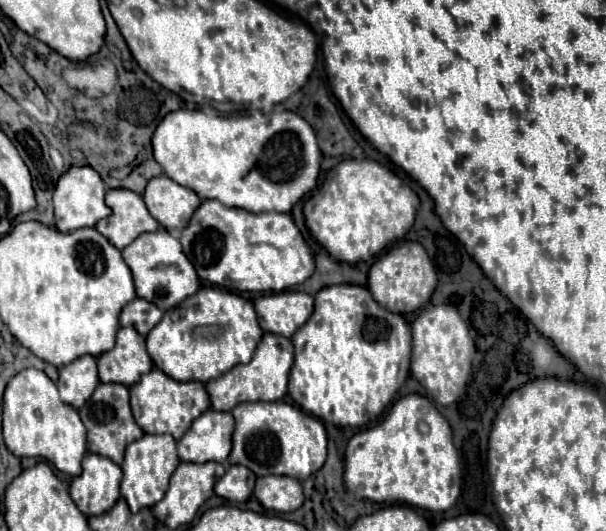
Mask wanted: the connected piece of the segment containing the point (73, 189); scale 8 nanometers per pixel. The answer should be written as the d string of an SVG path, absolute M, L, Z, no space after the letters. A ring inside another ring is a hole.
M72 167L66 171L54 189L54 211L56 211L56 229L60 233L72 233L84 227L96 227L104 217L112 215L112 209L104 203L104 183L92 167Z

